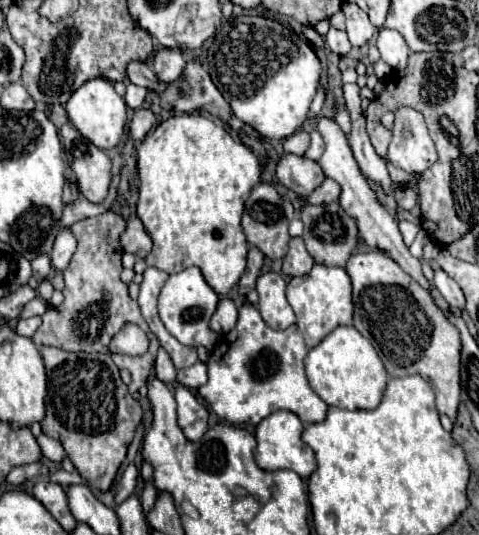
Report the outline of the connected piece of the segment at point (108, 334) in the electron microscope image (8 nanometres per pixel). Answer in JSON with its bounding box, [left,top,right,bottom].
[33,212,159,390]

